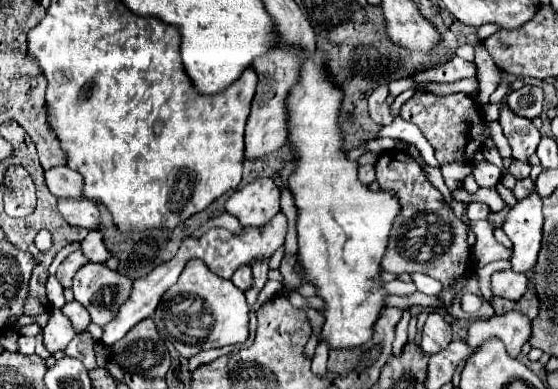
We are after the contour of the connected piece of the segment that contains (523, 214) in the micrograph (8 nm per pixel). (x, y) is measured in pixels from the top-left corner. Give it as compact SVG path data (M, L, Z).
M534 192L532 196L518 202L506 216L502 226L506 236L512 240L512 270L526 272L538 258L542 240L542 200Z

